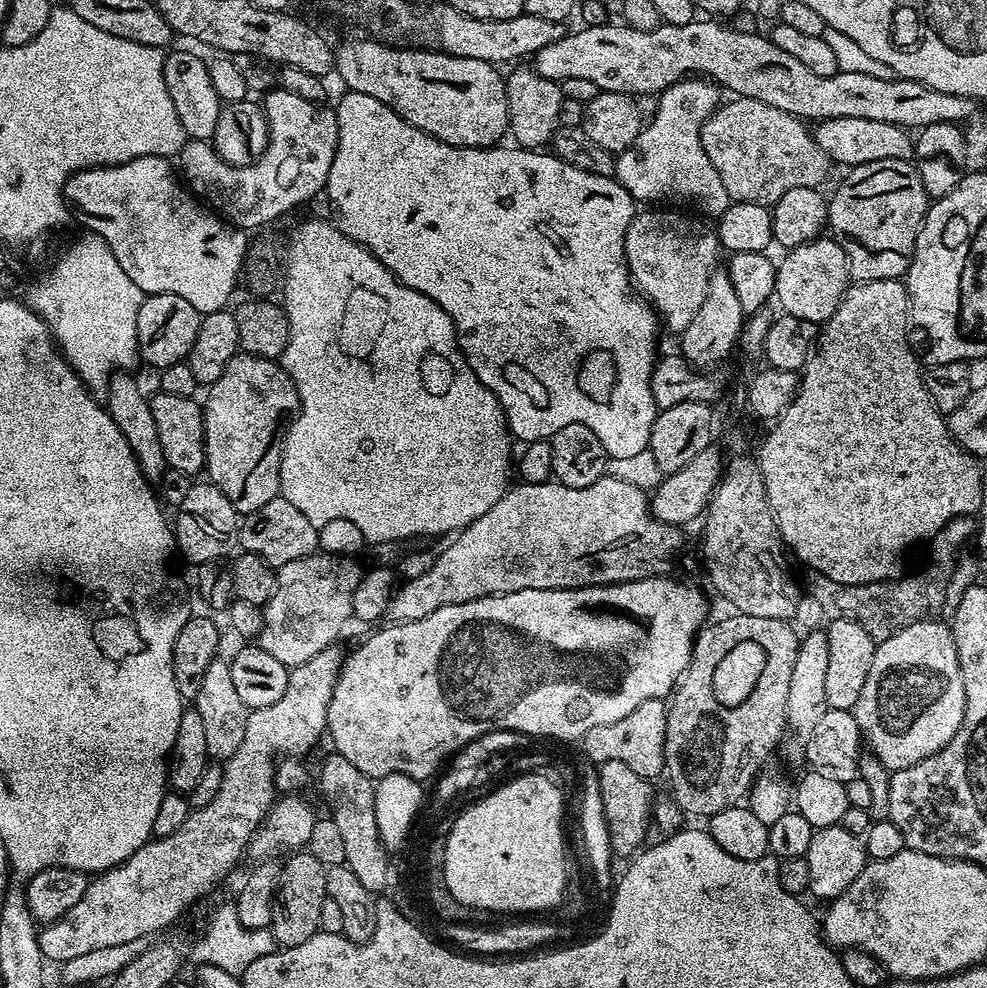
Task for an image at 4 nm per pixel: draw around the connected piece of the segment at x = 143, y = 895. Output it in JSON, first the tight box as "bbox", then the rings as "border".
{"bbox":[38,646,346,965],"border":[[[329,646],[322,650],[318,650],[312,658],[307,659],[306,662],[302,662],[298,667],[291,669],[288,673],[286,690],[283,691],[282,698],[278,698],[278,702],[274,702],[270,706],[262,706],[261,708],[254,708],[249,711],[248,717],[246,718],[242,742],[238,748],[234,750],[234,754],[223,761],[220,774],[220,789],[218,790],[218,794],[214,794],[214,798],[210,798],[210,802],[206,802],[206,806],[202,806],[201,808],[193,807],[191,811],[189,811],[186,820],[178,826],[178,830],[174,830],[172,834],[166,834],[165,836],[156,836],[149,840],[148,843],[141,846],[130,858],[126,858],[122,861],[118,867],[109,868],[108,871],[99,873],[99,875],[89,883],[86,894],[82,894],[82,898],[78,898],[78,903],[75,904],[75,906],[70,906],[70,910],[66,910],[66,914],[62,918],[58,918],[52,924],[45,924],[39,929],[38,952],[40,948],[41,954],[39,953],[39,955],[43,957],[45,961],[47,961],[46,959],[56,960],[55,963],[57,965],[62,965],[70,958],[78,958],[78,954],[90,954],[90,950],[102,950],[105,946],[120,946],[126,942],[141,940],[148,937],[147,935],[150,932],[158,932],[162,928],[168,928],[192,903],[195,902],[195,900],[202,899],[207,892],[212,891],[218,884],[222,883],[223,880],[227,878],[228,871],[239,862],[244,852],[246,854],[249,851],[253,836],[255,836],[256,831],[260,829],[260,825],[264,823],[264,820],[268,816],[268,811],[272,809],[273,804],[275,804],[278,799],[278,791],[276,792],[276,787],[278,787],[276,765],[278,761],[286,756],[303,757],[305,755],[304,752],[310,751],[311,748],[319,742],[320,736],[322,740],[322,737],[325,735],[328,727],[330,698],[334,694],[334,686],[340,677],[340,668],[343,666],[346,659],[345,653],[343,651],[340,653],[337,648],[336,646]]]}

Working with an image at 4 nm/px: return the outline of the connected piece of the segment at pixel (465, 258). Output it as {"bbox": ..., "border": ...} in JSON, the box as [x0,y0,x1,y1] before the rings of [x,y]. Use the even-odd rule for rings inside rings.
{"bbox":[326,91,658,458],"border":[[[345,91],[343,95],[344,97],[342,97],[337,104],[334,104],[336,121],[340,127],[338,130],[338,150],[334,154],[334,162],[330,166],[330,174],[328,175],[328,183],[326,185],[326,197],[328,196],[329,202],[332,203],[332,212],[336,215],[336,217],[334,217],[334,223],[342,234],[346,234],[354,242],[358,242],[362,245],[363,248],[369,248],[403,284],[426,294],[431,300],[438,302],[438,306],[442,306],[442,310],[446,310],[450,314],[450,318],[456,327],[456,339],[459,343],[460,350],[463,352],[466,362],[474,370],[474,374],[498,398],[500,408],[504,411],[504,418],[508,422],[509,433],[511,433],[517,441],[520,439],[520,442],[548,440],[558,430],[562,430],[562,426],[581,424],[582,426],[590,426],[590,430],[594,430],[594,434],[598,434],[598,442],[602,442],[605,457],[630,458],[633,454],[642,454],[648,451],[650,430],[652,429],[653,422],[656,420],[656,413],[658,411],[654,398],[652,397],[652,370],[658,359],[658,353],[656,353],[656,324],[658,328],[658,316],[654,311],[653,305],[649,303],[643,295],[637,294],[634,291],[632,278],[628,273],[628,264],[624,260],[624,239],[626,238],[626,230],[630,226],[632,217],[635,216],[638,211],[637,201],[632,199],[632,195],[630,195],[630,193],[612,176],[599,176],[593,172],[587,172],[584,168],[579,168],[570,162],[566,162],[561,156],[555,155],[551,151],[533,150],[519,146],[511,146],[512,148],[504,148],[505,146],[459,148],[453,144],[442,142],[422,130],[418,130],[413,124],[403,120],[390,106],[378,102],[378,98],[370,98],[370,94],[358,94],[357,92]]]}

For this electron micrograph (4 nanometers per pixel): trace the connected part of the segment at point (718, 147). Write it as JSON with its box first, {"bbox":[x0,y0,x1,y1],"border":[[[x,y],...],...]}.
{"bbox":[702,96,830,205],"border":[[[748,96],[721,103],[702,126],[702,150],[733,201],[773,205],[794,186],[823,185],[830,161],[801,117]]]}

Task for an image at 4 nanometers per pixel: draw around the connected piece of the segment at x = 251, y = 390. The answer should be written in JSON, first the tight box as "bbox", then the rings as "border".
{"bbox":[204,354,297,514],"border":[[[238,354],[222,370],[222,378],[207,389],[204,409],[204,468],[207,479],[235,506],[237,513],[247,514],[280,495],[281,432],[286,421],[297,411],[296,387],[276,360],[264,356]]]}

